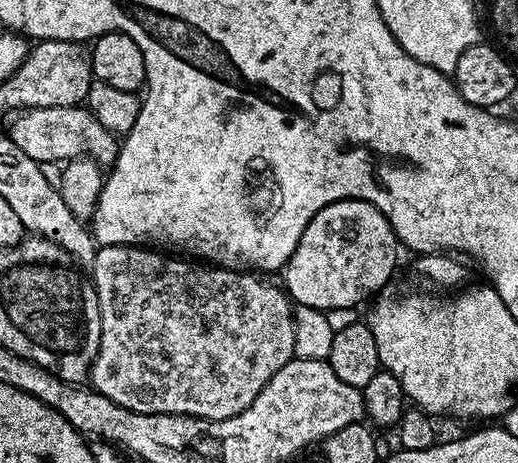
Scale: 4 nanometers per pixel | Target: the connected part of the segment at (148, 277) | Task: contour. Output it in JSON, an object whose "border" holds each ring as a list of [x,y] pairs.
{"border":[[[131,245],[126,247],[100,247],[99,250],[97,250],[94,265],[90,268],[90,282],[96,289],[98,313],[100,314],[100,324],[102,325],[102,337],[98,345],[98,353],[96,354],[96,359],[92,362],[92,370],[90,372],[91,386],[98,393],[110,397],[110,401],[122,405],[122,409],[130,409],[134,413],[170,413],[171,415],[189,415],[190,417],[198,417],[199,419],[229,419],[238,413],[242,413],[252,404],[254,397],[258,397],[258,393],[262,393],[262,389],[268,384],[270,377],[274,377],[274,373],[278,373],[278,369],[282,369],[282,365],[292,363],[296,355],[296,313],[293,300],[290,298],[287,290],[281,289],[279,286],[276,288],[272,283],[263,283],[260,279],[263,278],[257,277],[252,273],[230,271],[226,267],[205,265],[200,261],[189,261],[184,257],[173,257],[171,254],[161,253],[159,250],[149,249],[147,247],[133,247]]]}

